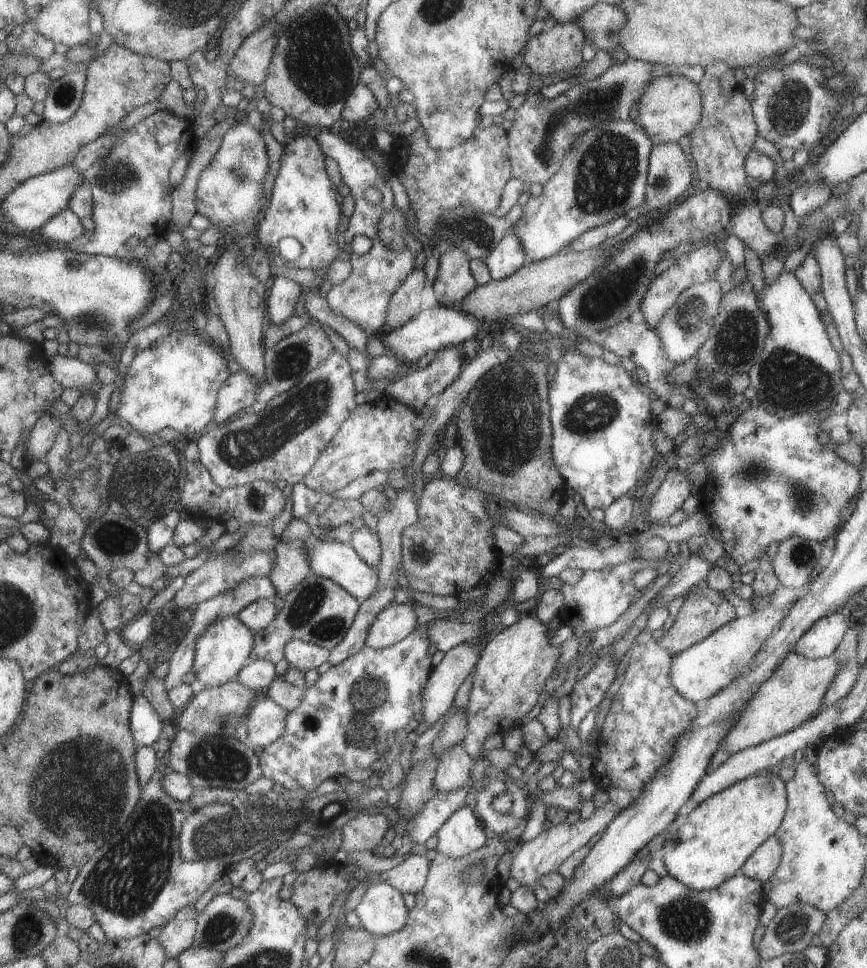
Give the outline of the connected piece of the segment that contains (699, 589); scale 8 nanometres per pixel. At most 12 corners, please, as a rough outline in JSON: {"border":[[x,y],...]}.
{"border":[[687,592],[675,626],[657,638],[673,658],[735,622],[729,594]]}

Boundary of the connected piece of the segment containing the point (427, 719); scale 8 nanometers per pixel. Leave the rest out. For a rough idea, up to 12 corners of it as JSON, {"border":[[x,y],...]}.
{"border":[[449,650],[423,694],[427,730],[455,708],[479,650]]}

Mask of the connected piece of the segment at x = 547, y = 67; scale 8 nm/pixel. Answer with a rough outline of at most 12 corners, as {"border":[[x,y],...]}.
{"border":[[563,22],[531,38],[523,60],[539,76],[573,72],[587,32]]}

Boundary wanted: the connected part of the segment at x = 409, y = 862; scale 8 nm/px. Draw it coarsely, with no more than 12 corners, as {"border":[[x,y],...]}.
{"border":[[407,856],[385,874],[403,894],[419,894],[431,878],[427,856]]}

